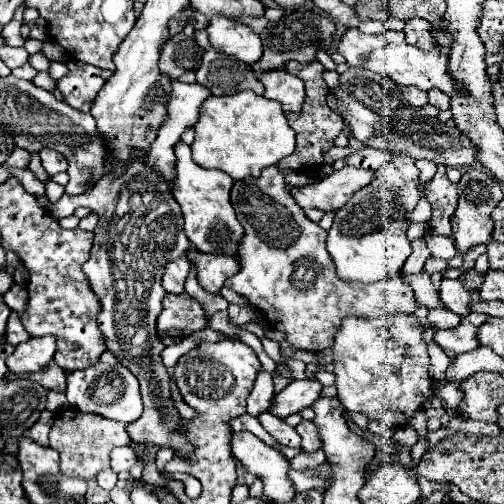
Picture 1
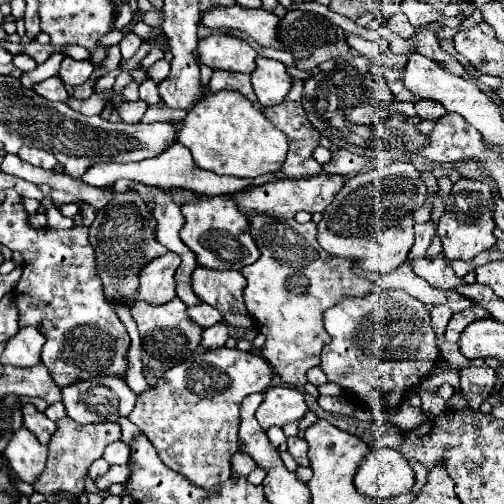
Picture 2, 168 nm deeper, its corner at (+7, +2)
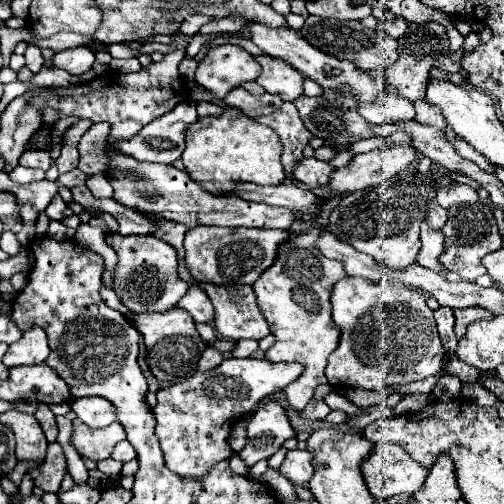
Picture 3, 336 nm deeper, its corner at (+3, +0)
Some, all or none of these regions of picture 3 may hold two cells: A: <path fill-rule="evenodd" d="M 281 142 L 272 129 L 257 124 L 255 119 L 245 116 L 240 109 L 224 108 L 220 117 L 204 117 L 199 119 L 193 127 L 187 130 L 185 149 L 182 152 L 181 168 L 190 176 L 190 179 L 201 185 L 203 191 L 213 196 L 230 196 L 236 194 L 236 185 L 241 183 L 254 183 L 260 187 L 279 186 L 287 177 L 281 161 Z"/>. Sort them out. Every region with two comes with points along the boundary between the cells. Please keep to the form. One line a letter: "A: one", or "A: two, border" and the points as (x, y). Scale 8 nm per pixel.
A: one

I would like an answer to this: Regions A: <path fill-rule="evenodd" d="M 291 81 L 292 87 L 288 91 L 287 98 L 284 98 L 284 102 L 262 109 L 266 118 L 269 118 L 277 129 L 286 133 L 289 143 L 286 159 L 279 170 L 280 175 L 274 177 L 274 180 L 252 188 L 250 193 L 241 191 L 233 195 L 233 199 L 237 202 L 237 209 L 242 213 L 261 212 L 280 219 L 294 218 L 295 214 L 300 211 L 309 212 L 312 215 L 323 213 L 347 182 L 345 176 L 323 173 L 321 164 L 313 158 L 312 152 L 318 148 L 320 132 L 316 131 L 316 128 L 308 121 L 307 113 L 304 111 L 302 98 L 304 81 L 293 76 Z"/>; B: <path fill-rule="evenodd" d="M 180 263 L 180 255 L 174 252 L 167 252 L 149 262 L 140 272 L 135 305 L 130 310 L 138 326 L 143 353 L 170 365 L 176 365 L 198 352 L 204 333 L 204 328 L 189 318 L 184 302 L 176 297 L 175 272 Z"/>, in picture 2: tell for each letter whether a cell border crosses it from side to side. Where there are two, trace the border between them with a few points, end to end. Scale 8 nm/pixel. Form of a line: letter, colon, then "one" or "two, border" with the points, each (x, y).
A: two, border (322, 172), (304, 177), (279, 175)
B: two, border (175, 297), (162, 303), (152, 303), (143, 300), (136, 301)

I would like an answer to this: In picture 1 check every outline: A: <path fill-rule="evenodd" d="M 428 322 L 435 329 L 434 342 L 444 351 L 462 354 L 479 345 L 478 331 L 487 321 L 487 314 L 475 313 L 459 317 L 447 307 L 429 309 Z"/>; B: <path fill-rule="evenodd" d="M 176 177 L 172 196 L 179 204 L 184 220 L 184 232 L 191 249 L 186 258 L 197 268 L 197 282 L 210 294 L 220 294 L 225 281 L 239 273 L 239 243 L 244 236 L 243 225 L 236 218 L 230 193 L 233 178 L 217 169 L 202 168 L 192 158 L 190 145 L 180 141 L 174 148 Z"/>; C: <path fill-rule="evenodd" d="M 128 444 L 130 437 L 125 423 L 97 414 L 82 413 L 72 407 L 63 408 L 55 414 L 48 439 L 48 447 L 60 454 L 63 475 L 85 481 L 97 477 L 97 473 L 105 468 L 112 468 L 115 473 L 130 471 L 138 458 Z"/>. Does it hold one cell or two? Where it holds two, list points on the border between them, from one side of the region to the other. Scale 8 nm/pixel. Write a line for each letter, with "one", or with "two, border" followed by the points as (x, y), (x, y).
A: two, border (462, 317), (454, 327), (438, 329), (436, 331)
B: two, border (191, 248), (196, 248), (204, 253), (230, 255), (237, 259)
C: two, border (127, 446), (117, 446), (109, 454), (110, 467)

